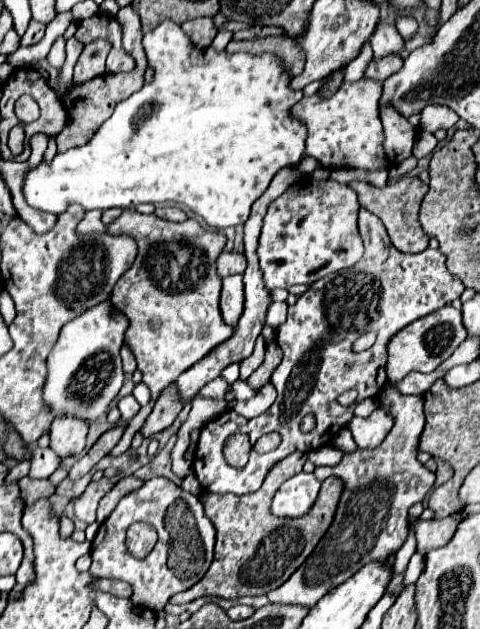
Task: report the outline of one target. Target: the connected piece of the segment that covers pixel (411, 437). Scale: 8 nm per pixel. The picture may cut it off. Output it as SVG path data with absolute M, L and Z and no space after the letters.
M390 389L386 401L394 417L394 427L376 449L356 449L354 453L344 453L342 461L334 467L316 467L314 475L318 481L338 477L344 483L334 521L302 567L296 569L282 587L268 593L270 603L314 607L328 591L354 575L362 565L396 555L406 541L408 509L424 499L436 477L416 459L420 433L424 429L424 399L400 395L396 389Z

